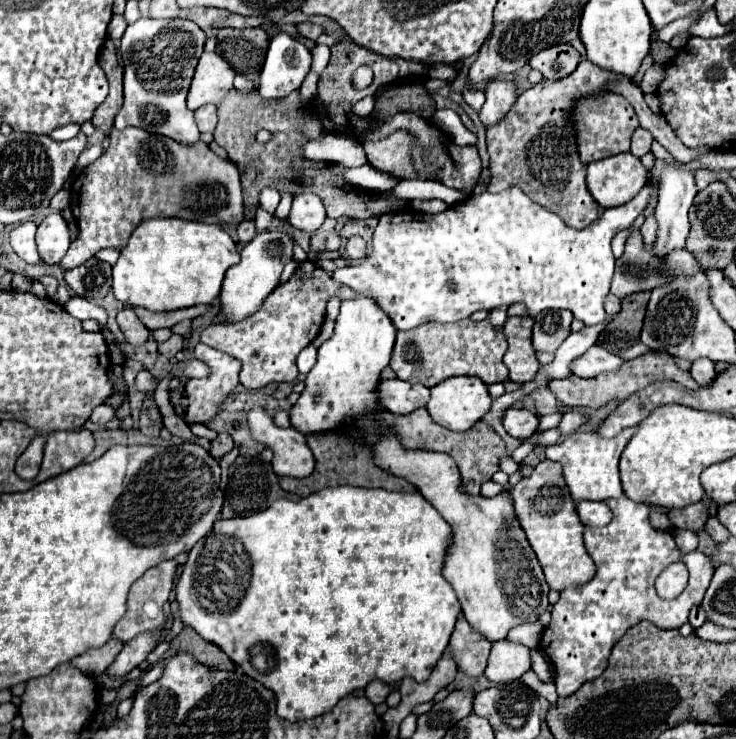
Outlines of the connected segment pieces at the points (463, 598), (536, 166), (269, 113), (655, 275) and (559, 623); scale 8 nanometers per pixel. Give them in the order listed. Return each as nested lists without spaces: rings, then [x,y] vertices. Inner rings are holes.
[[[383,432],[383,438],[375,442],[375,464],[411,482],[451,526],[453,540],[445,554],[443,576],[455,588],[463,616],[473,630],[491,642],[503,640],[511,628],[535,622],[547,610],[549,586],[511,506],[509,490],[521,480],[519,472],[509,476],[509,488],[493,498],[469,496],[461,490],[461,474],[451,456],[431,450],[407,450],[395,438],[395,432]]]
[[[581,60],[569,78],[559,82],[539,82],[521,92],[513,108],[495,126],[487,128],[489,148],[489,184],[487,192],[501,192],[519,186],[533,202],[559,214],[571,228],[585,228],[599,218],[599,204],[591,198],[585,184],[585,164],[579,160],[575,146],[575,130],[571,122],[573,102],[585,94],[605,90],[605,82],[617,74]]]
[[[231,90],[225,98],[225,102],[219,106],[219,124],[215,130],[215,142],[223,146],[229,154],[229,160],[243,166],[241,186],[243,186],[243,216],[245,220],[255,218],[255,210],[259,208],[259,192],[263,188],[275,188],[279,194],[303,194],[311,192],[317,194],[327,210],[327,218],[371,218],[373,214],[367,210],[369,200],[385,198],[387,202],[395,206],[409,206],[407,200],[395,198],[391,192],[377,194],[369,192],[357,186],[351,186],[345,178],[345,166],[343,164],[325,164],[325,162],[311,162],[303,158],[303,146],[309,142],[309,138],[303,134],[303,118],[307,116],[309,106],[301,104],[299,92],[291,92],[283,100],[271,100],[265,102],[257,90],[243,96],[239,90]],[[259,130],[269,130],[273,136],[267,144],[259,144],[255,140],[255,134]]]
[[[633,230],[625,242],[625,254],[615,262],[615,274],[611,282],[611,294],[617,298],[625,298],[633,292],[653,290],[655,286],[663,286],[671,282],[675,276],[691,276],[697,270],[703,270],[699,262],[687,250],[673,250],[667,258],[655,258],[651,250],[643,250],[643,238],[639,230]]]
[[[625,496],[607,500],[607,506],[613,512],[613,520],[605,528],[585,528],[583,534],[585,548],[597,564],[597,572],[591,582],[561,590],[561,598],[551,610],[551,624],[539,642],[539,648],[553,664],[553,682],[559,696],[571,696],[581,684],[601,676],[609,664],[613,646],[641,620],[649,620],[663,630],[683,626],[689,610],[701,604],[713,578],[713,566],[703,552],[681,554],[669,532],[655,530],[649,524],[649,506]],[[677,560],[689,568],[689,584],[677,598],[663,600],[655,592],[655,578]]]

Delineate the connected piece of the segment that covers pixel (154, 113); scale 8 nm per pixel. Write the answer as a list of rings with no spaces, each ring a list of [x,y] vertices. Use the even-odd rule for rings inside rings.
[[[139,18],[127,26],[119,46],[125,68],[125,104],[115,118],[115,128],[137,126],[175,138],[181,144],[199,142],[193,112],[187,108],[187,90],[203,54],[205,40],[205,32],[191,20]]]

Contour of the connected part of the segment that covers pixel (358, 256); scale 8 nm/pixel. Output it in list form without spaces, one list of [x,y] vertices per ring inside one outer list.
[[[351,236],[345,244],[345,258],[349,262],[359,262],[365,258],[365,242],[361,236]]]

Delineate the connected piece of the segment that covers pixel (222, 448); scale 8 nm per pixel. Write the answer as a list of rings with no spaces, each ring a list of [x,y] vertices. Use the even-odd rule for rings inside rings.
[[[221,432],[221,434],[217,434],[215,440],[211,440],[209,452],[211,452],[215,458],[223,458],[231,448],[233,448],[233,438],[231,438],[227,432]]]

